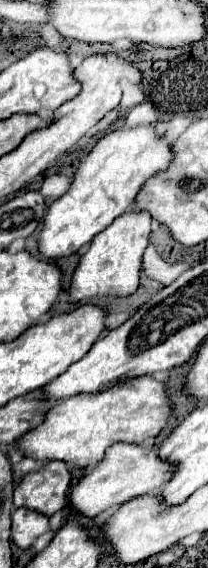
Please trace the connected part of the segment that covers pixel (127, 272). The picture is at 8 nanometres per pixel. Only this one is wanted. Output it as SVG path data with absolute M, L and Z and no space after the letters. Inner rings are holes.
M124 213L102 233L94 237L88 251L80 257L80 263L70 281L68 303L78 303L92 297L128 297L138 289L140 263L144 249L150 239L150 215L144 213Z

